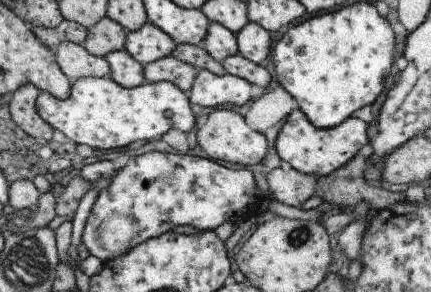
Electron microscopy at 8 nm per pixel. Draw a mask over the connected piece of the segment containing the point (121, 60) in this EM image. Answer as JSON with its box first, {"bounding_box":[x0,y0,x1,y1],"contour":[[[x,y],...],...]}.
{"bounding_box":[104,48,146,89],"contour":[[[125,48],[110,52],[104,57],[111,69],[109,78],[123,88],[130,89],[146,82],[144,65],[139,64]]]}

